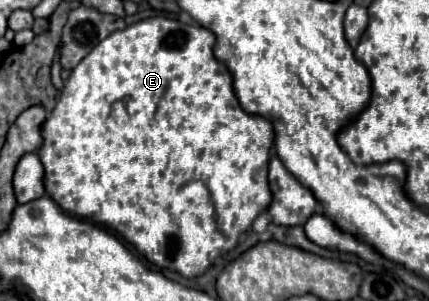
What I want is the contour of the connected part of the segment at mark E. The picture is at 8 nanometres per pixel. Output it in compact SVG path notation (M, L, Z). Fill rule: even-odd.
M155 16L135 22L123 30L113 32L103 42L99 42L73 70L69 80L65 82L57 106L51 116L43 124L43 146L39 150L39 158L45 166L45 192L51 196L59 208L67 214L75 214L83 220L105 224L107 228L121 234L129 244L137 248L149 262L159 268L177 270L185 278L201 276L217 258L231 248L235 248L239 236L251 226L251 222L269 206L271 190L267 180L267 168L271 158L271 146L275 140L273 124L263 116L247 114L233 92L233 80L225 64L215 60L213 56L215 34L203 26L181 24L179 20Z

